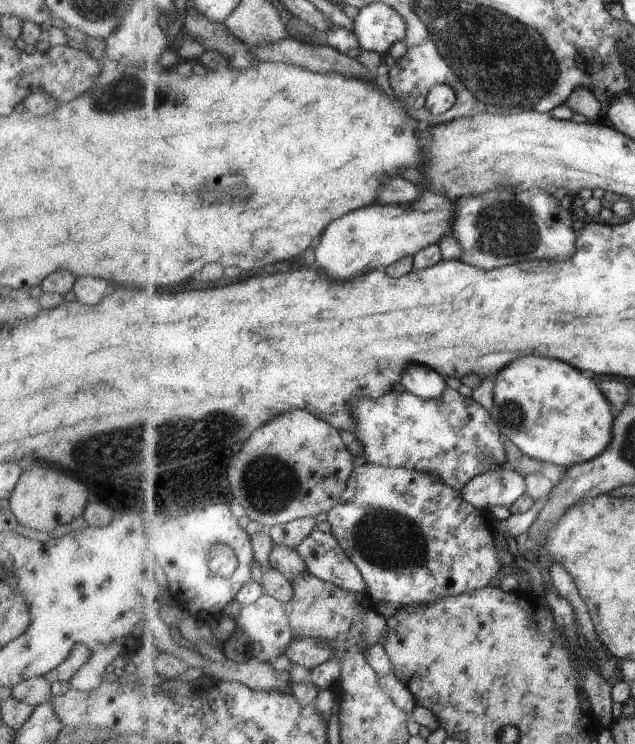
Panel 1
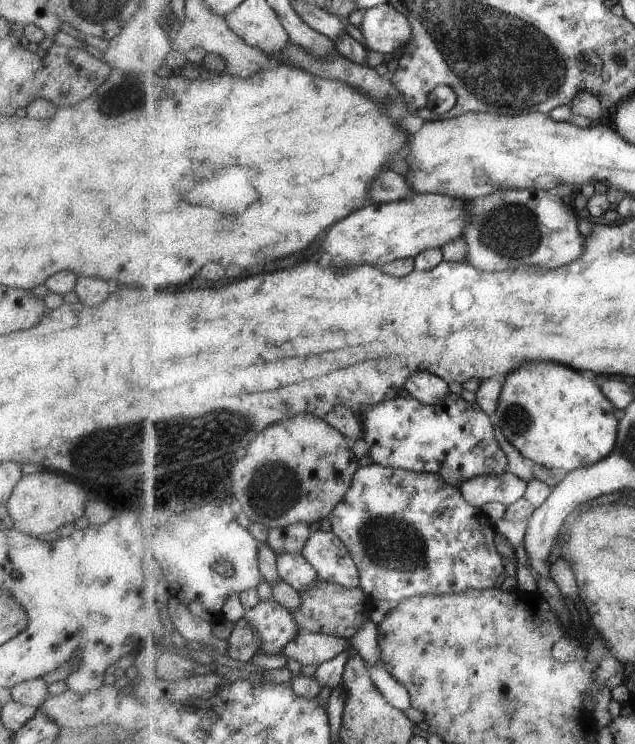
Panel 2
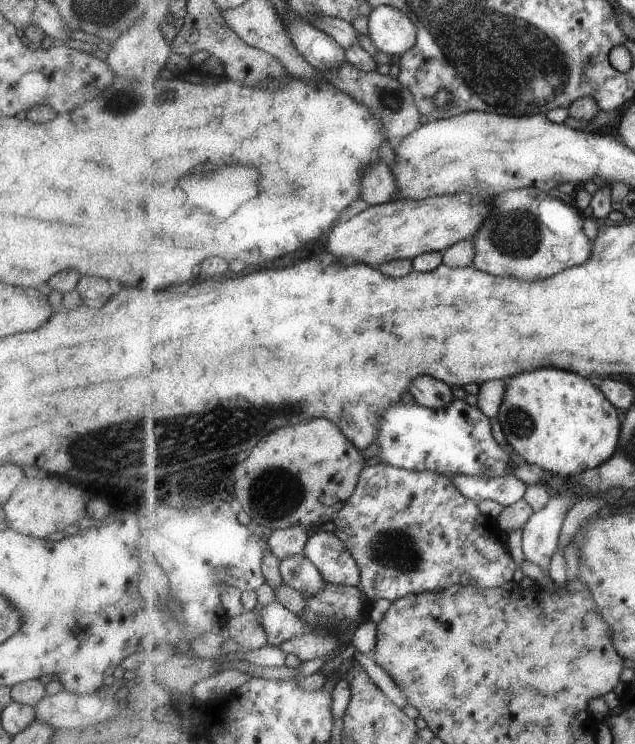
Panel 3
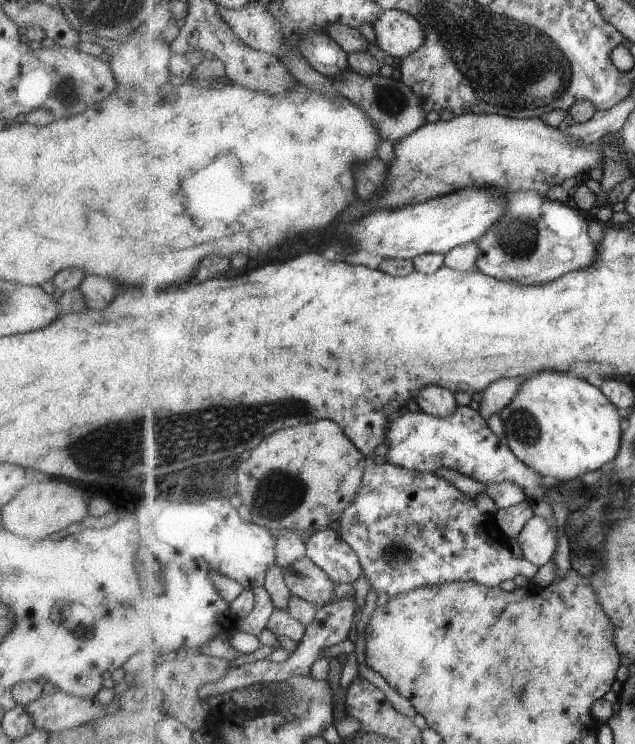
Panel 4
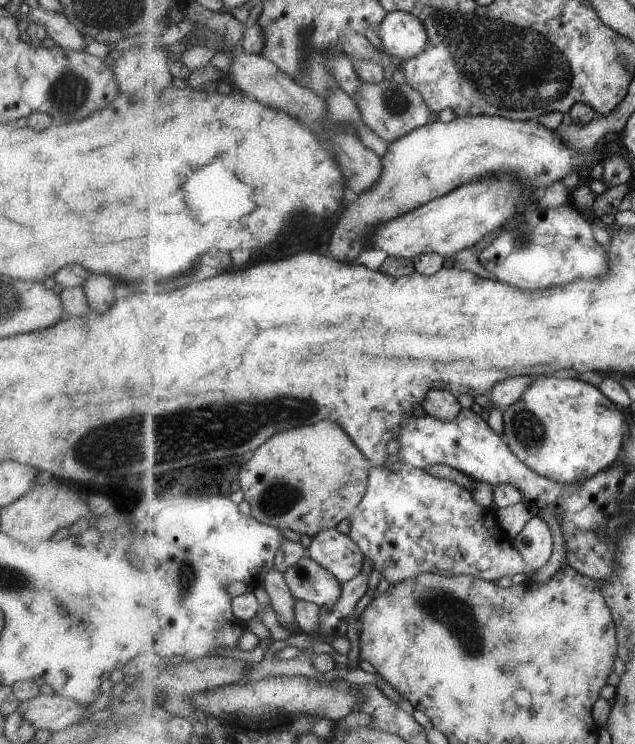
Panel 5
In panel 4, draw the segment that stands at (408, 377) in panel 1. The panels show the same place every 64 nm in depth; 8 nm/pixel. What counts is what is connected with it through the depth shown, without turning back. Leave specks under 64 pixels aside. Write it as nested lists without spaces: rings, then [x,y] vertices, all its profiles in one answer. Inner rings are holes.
[[[437,384],[425,386],[425,388],[419,392],[415,404],[418,409],[432,414],[433,416],[440,416],[443,418],[453,416],[458,405],[454,392],[448,388],[437,386]]]

